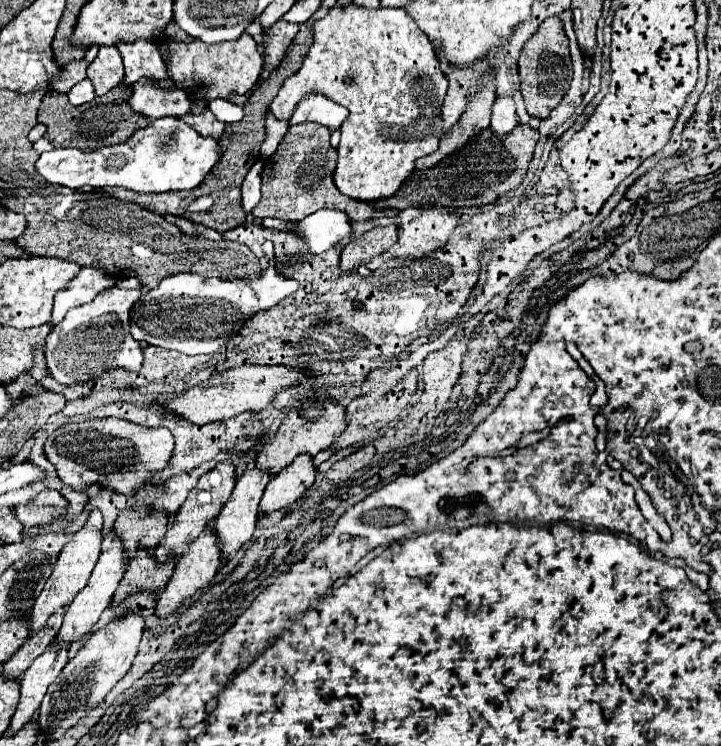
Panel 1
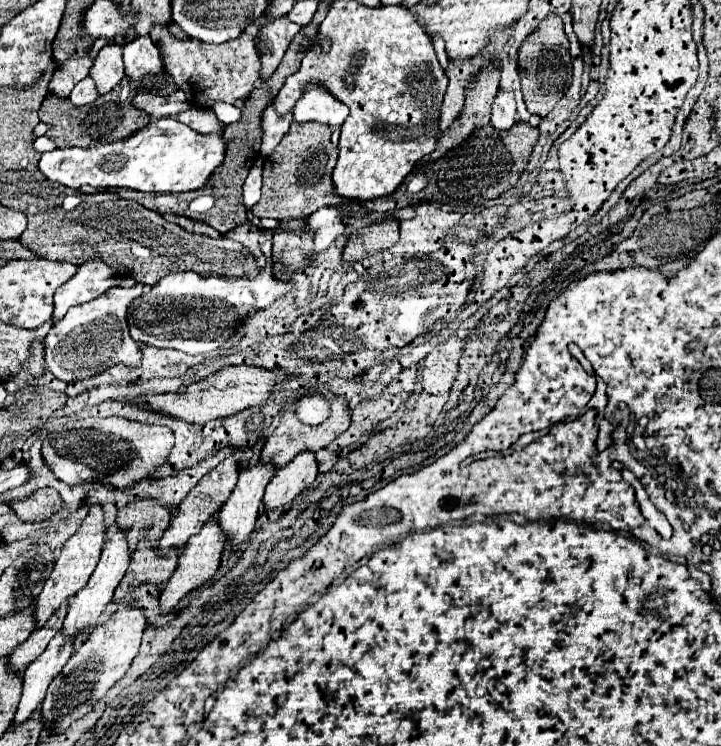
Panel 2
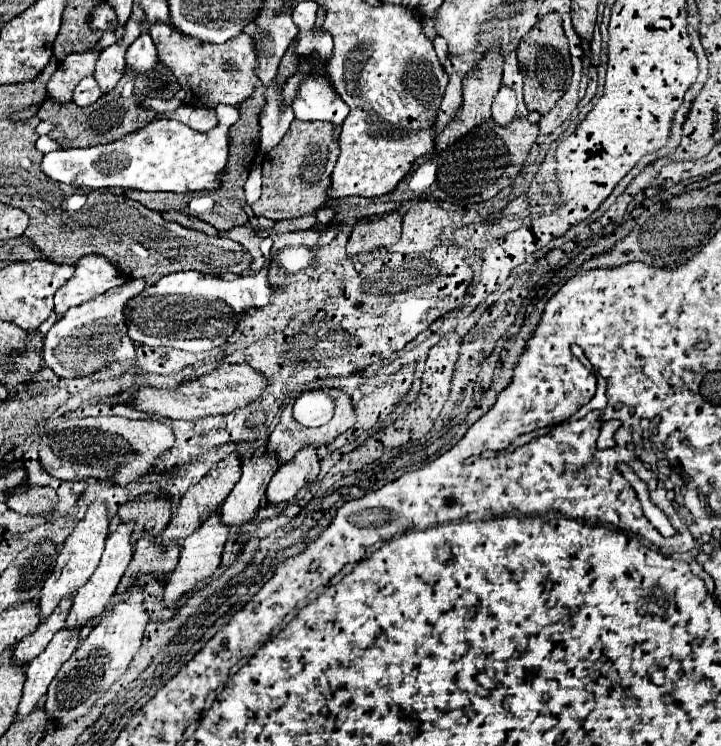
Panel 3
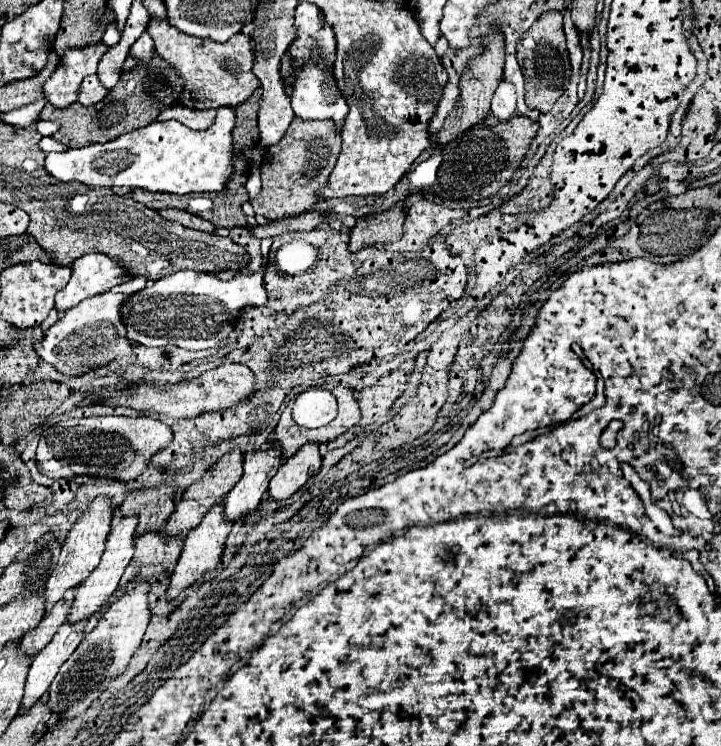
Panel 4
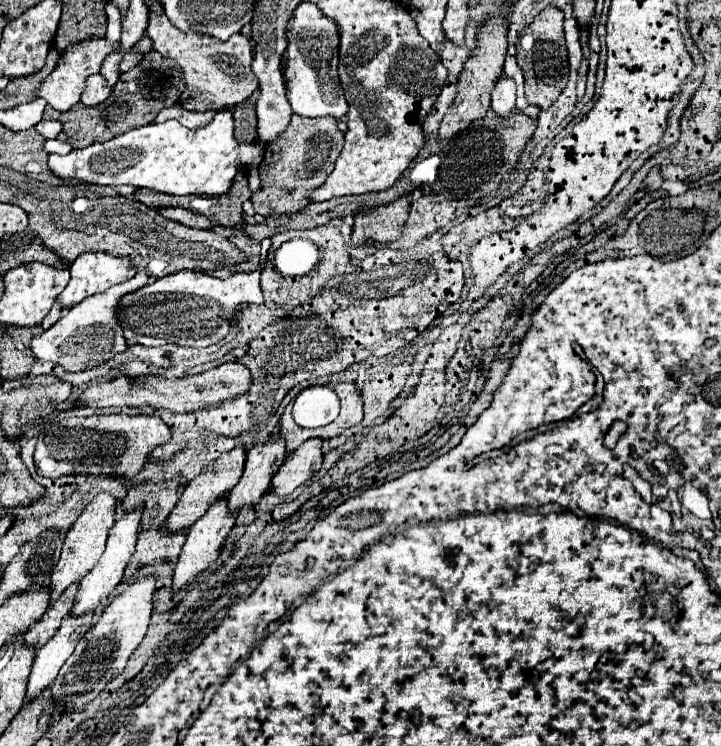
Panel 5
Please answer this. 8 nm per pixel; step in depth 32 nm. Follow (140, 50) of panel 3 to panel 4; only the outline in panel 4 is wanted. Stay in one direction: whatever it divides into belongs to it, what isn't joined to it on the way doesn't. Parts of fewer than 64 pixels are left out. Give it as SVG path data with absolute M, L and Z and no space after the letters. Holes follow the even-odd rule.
M144 32L142 38L138 42L134 42L134 46L130 50L130 56L134 56L138 60L138 64L144 64L144 62L150 62L150 56L152 54L154 54L152 38L148 36L148 32Z

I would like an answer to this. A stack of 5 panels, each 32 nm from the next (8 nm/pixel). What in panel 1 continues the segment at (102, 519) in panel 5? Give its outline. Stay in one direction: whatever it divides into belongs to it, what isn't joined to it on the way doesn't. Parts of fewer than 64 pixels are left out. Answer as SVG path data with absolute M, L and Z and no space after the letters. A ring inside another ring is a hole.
M92 508L86 524L72 536L72 540L62 548L54 568L52 568L52 574L44 586L44 590L40 592L40 596L36 598L34 602L34 608L32 608L32 614L30 614L30 634L38 632L40 628L44 628L46 620L60 608L64 608L66 604L70 604L74 600L74 596L88 584L88 578L98 562L98 556L100 556L100 544L102 544L102 512L98 508Z

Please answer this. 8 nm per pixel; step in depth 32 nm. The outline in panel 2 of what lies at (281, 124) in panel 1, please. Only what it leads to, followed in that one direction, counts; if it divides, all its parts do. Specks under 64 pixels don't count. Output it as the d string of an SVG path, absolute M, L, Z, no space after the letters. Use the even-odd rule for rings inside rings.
M270 102L262 114L262 156L272 154L272 150L280 144L284 134L288 132L288 126L292 122L292 112L280 116L274 110L274 102Z

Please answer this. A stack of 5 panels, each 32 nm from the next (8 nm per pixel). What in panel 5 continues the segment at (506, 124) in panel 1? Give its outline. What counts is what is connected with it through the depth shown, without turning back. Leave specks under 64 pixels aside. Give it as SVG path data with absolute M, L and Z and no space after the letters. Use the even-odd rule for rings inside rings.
M504 72L496 80L496 88L492 90L492 108L500 116L508 116L508 112L514 110L516 100L516 84L512 78L508 78Z

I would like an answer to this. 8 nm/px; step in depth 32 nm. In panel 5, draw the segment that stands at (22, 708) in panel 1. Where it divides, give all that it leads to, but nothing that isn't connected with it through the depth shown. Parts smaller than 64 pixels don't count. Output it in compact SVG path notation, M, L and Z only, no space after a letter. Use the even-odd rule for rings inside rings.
M94 610L82 616L68 614L62 620L62 626L56 630L56 634L36 652L36 660L30 672L30 680L28 680L26 700L32 700L34 696L38 696L42 690L46 690L54 682L54 678L58 676L58 670L68 660L68 656L74 652L78 640L92 626L94 614L96 614Z

